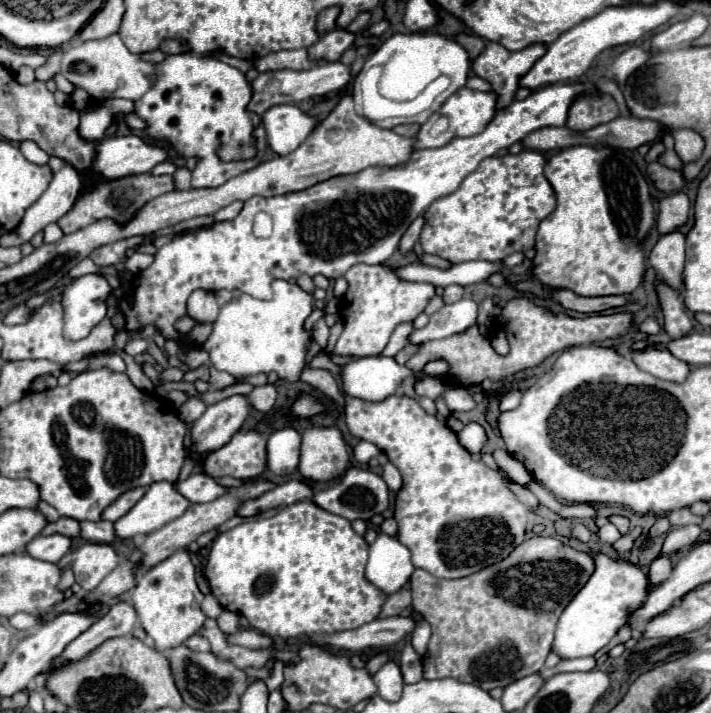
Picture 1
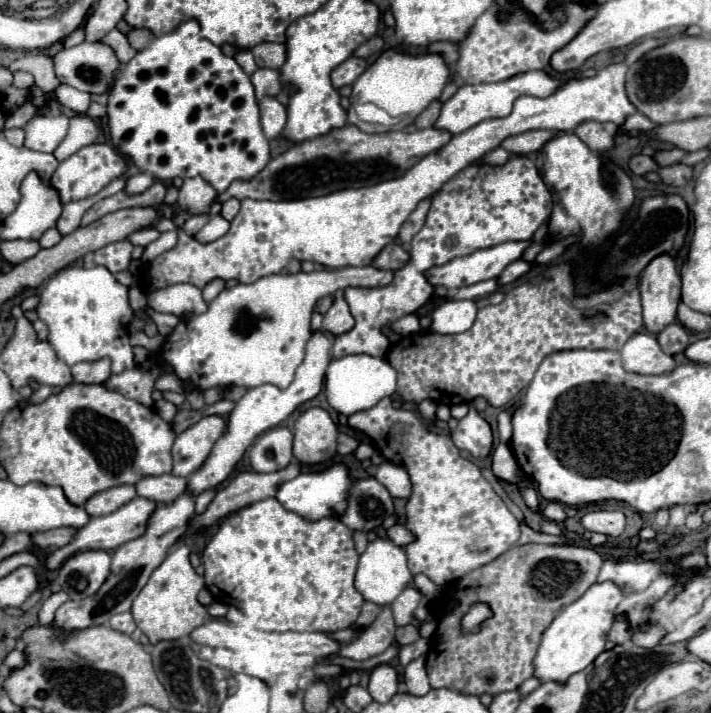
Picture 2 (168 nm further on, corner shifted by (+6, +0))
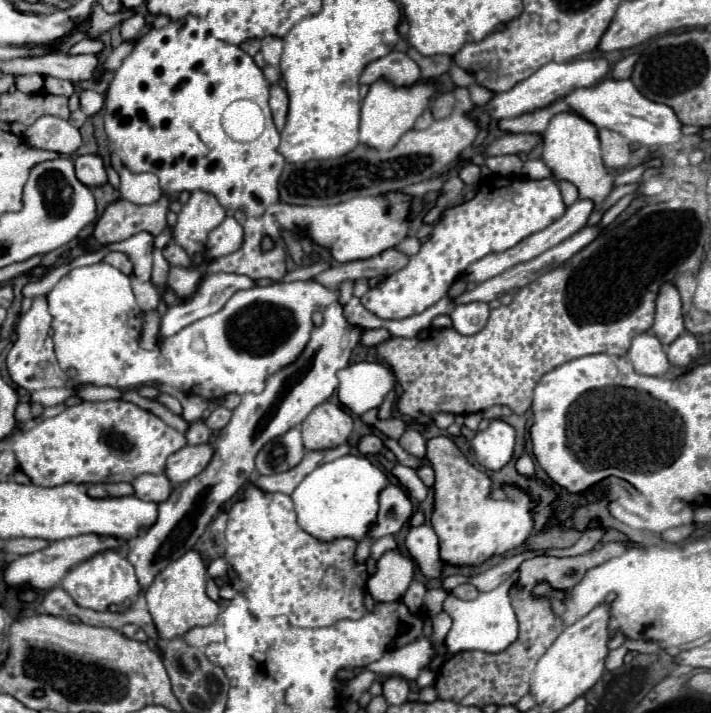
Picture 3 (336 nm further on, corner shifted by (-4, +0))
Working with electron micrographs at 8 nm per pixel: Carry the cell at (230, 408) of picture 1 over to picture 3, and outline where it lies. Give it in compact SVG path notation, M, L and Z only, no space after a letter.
M211 442L181 448L179 452L171 454L167 458L167 472L165 472L167 478L171 480L171 484L181 484L185 480L191 480L193 476L203 472L203 468L209 464L213 452L215 452L215 448Z

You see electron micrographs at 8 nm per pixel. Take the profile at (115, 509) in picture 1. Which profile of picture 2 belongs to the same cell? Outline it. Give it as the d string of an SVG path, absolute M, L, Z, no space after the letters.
M125 484L125 486L115 486L115 488L109 488L105 492L97 492L97 496L91 496L83 508L91 514L91 516L105 516L105 514L111 514L115 512L117 508L121 508L123 504L131 502L135 498L135 488Z

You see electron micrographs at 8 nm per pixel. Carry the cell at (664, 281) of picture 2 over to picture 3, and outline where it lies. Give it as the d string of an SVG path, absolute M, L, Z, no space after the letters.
M665 282L659 288L655 306L657 306L657 312L655 312L655 322L653 322L653 334L659 336L663 346L667 346L679 334L685 332L681 296L679 296L679 290L675 288L675 284Z

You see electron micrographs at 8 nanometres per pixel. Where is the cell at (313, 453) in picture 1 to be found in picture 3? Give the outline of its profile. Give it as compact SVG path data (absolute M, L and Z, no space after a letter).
M325 402L319 404L301 424L303 444L307 450L329 450L347 442L353 418L345 408Z

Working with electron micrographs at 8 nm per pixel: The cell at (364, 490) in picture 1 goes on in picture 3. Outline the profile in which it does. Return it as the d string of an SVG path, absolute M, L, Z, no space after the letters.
M387 486L379 492L379 512L377 512L377 520L371 524L367 538L363 538L357 546L355 552L355 560L365 562L369 556L369 548L371 544L381 538L381 536L389 536L395 534L403 528L403 524L411 518L413 514L413 502L407 496L407 492L401 486Z

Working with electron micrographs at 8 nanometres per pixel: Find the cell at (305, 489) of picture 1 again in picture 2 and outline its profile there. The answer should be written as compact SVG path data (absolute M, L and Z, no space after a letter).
M337 462L319 472L301 472L297 478L281 484L277 500L283 504L285 510L295 512L309 522L323 520L323 518L335 518L335 516L345 514L351 486L353 486L353 480L349 476L349 468L341 462Z

